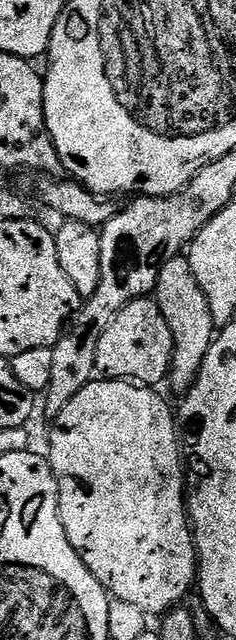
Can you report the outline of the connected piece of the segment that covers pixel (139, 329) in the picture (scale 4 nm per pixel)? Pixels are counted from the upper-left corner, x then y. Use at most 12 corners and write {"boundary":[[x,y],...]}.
{"boundary":[[153,298],[104,329],[96,371],[158,385],[174,338]]}

